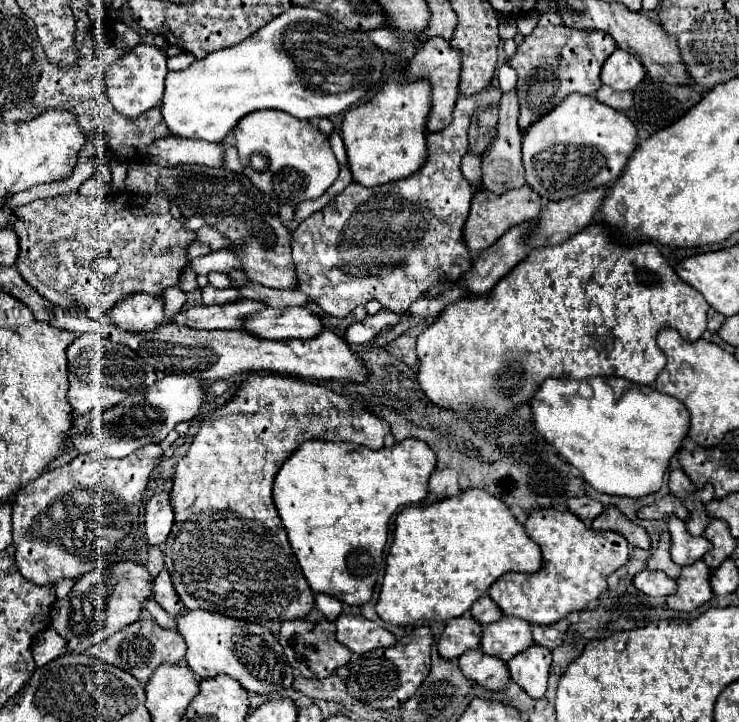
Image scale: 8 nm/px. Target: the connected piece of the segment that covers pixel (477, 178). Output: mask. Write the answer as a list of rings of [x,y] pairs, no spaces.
[[[467,153],[461,162],[463,176],[471,185],[481,185],[482,157],[477,154]]]

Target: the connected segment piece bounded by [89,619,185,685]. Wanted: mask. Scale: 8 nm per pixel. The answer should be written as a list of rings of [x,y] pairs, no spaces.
[[[139,619],[123,631],[111,635],[107,641],[101,641],[99,645],[91,647],[89,651],[97,659],[131,673],[135,679],[139,679],[139,683],[145,685],[155,673],[155,667],[159,667],[159,663],[179,663],[185,657],[185,641],[177,631],[163,629],[153,619]]]

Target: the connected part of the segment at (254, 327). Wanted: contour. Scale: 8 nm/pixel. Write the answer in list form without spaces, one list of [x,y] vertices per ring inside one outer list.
[[[265,307],[247,319],[245,329],[259,339],[313,339],[323,333],[323,323],[305,307]]]

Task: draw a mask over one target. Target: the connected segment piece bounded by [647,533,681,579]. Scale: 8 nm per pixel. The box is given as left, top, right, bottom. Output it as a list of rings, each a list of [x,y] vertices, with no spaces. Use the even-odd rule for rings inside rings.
[[[663,533],[655,551],[651,553],[649,561],[647,561],[647,567],[649,569],[659,569],[663,571],[665,575],[669,575],[671,579],[677,579],[679,573],[681,573],[681,567],[677,563],[671,561],[669,557],[669,547],[671,547],[671,539],[669,539],[669,533]]]

